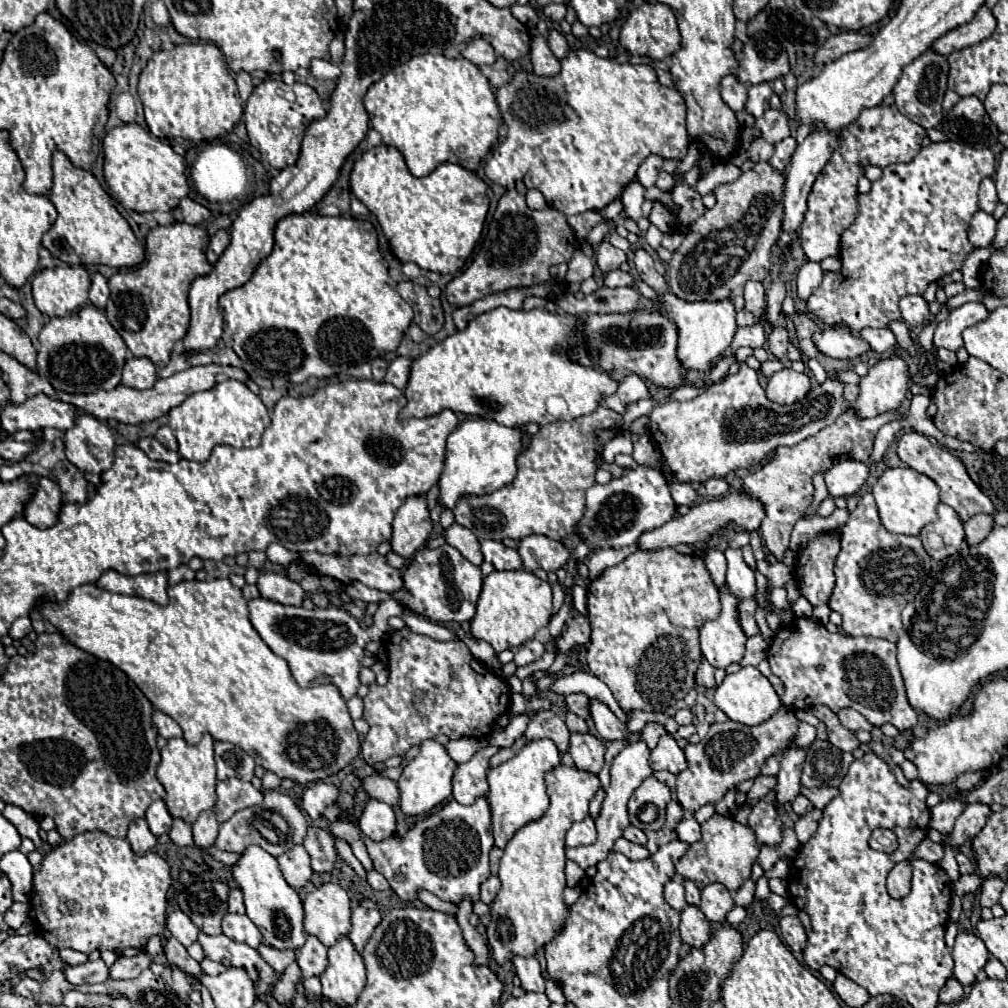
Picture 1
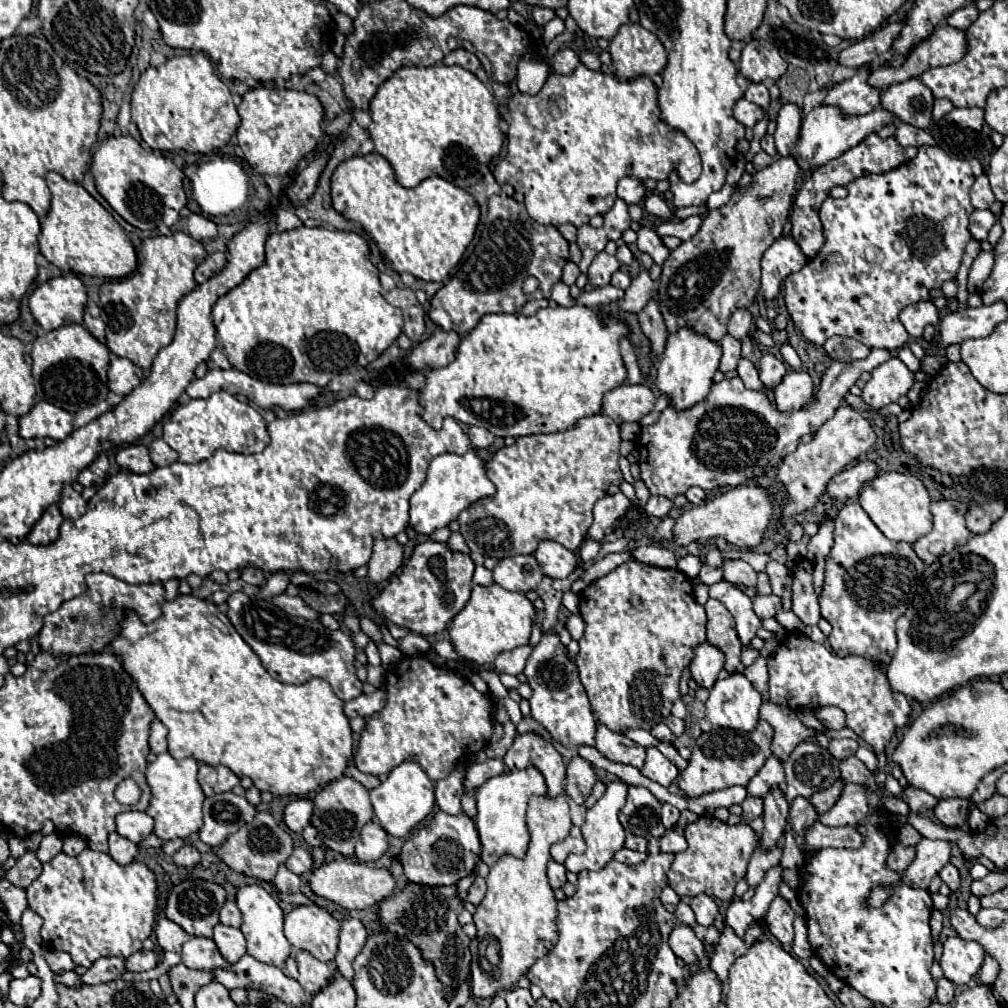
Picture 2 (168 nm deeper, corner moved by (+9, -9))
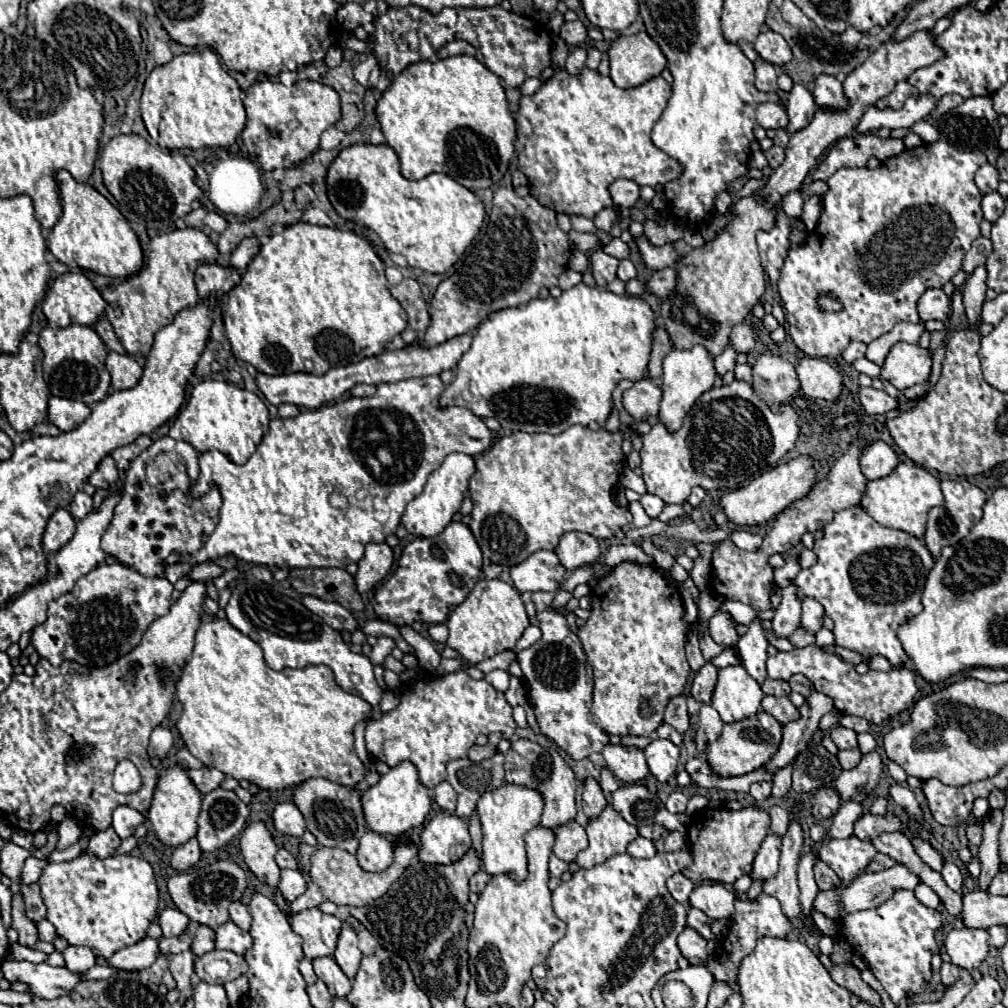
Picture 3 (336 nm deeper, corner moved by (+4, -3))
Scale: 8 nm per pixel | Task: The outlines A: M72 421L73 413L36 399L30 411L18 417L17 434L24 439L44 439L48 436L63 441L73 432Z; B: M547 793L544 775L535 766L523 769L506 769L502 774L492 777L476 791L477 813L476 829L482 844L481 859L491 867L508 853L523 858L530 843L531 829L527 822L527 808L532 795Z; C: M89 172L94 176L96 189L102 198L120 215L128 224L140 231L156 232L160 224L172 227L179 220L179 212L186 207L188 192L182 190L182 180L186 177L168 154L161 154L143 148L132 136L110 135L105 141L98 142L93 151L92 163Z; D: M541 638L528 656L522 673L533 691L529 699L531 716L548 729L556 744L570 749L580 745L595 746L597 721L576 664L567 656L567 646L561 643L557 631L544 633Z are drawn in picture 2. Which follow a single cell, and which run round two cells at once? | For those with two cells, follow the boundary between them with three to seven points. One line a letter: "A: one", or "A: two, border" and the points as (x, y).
A: one
B: one
C: one
D: one

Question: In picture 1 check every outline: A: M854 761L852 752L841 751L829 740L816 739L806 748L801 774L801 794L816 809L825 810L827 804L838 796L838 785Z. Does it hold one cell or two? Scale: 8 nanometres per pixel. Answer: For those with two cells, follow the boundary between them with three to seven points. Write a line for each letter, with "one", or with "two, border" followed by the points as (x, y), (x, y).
A: two, border (802, 787), (828, 785), (837, 787)

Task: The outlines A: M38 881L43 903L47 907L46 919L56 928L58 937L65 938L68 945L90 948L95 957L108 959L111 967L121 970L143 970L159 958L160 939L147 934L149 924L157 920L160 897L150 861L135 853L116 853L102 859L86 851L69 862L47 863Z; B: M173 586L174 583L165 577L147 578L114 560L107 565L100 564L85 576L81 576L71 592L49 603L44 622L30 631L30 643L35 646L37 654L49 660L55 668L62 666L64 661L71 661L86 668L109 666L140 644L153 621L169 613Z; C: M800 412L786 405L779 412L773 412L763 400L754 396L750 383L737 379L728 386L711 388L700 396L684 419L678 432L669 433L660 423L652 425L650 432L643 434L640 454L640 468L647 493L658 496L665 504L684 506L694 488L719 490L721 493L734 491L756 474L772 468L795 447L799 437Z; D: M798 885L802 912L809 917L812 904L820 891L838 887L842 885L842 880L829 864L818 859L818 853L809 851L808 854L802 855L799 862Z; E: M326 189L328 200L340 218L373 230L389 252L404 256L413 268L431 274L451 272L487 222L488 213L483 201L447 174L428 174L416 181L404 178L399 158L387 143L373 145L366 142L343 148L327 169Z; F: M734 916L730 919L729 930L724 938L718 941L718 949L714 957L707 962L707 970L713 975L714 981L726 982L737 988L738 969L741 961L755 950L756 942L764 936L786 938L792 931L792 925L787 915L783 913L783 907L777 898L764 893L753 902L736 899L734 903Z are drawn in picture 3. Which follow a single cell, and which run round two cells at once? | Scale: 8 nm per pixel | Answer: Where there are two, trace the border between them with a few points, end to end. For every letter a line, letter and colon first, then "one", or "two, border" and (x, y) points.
A: two, border (147, 935), (131, 945), (118, 949), (108, 959)
B: one
C: one
D: two, border (817, 858), (813, 864), (813, 877), (819, 891)
E: one
F: one

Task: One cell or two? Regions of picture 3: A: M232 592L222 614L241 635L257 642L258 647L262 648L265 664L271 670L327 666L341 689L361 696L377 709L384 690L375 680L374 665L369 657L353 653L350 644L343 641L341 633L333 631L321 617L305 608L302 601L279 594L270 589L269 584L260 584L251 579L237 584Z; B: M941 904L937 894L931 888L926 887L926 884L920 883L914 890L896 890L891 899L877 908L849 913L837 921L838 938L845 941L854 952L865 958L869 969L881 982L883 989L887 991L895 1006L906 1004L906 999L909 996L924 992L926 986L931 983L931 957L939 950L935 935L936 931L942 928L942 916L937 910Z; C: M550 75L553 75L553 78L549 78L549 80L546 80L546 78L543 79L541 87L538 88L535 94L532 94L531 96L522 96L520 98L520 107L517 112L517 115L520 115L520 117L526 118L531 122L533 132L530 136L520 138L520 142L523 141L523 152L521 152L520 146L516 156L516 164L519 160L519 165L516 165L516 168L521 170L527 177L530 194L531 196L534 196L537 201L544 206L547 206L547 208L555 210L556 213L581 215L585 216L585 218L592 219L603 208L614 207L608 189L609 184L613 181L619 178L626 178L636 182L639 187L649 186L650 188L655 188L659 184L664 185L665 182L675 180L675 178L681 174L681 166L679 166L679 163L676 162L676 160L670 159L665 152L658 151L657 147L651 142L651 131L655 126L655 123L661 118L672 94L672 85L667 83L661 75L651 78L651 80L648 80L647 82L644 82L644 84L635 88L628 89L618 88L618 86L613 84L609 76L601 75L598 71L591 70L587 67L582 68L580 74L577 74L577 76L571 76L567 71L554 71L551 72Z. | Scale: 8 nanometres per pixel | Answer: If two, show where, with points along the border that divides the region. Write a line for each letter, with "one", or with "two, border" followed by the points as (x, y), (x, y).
A: one
B: two, border (913, 890), (913, 894), (924, 905), (936, 909)
C: one

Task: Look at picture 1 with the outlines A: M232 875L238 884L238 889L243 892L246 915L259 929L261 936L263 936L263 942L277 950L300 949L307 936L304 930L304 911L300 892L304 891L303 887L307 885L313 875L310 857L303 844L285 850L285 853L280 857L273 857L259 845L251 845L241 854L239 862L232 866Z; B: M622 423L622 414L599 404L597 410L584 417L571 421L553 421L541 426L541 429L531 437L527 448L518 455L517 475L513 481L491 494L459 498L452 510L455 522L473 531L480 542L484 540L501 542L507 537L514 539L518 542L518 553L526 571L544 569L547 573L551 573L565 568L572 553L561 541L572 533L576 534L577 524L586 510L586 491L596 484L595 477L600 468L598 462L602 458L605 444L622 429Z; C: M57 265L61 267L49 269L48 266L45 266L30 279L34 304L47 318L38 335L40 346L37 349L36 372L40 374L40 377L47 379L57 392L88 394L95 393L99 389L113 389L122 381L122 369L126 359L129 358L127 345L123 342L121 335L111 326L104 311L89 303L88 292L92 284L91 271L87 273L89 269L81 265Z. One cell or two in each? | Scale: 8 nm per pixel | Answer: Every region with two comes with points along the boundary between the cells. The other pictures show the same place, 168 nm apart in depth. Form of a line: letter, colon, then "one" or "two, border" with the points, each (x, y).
A: two, border (276, 857), (276, 863), (284, 880), (300, 891)
B: two, border (560, 541), (544, 534), (528, 534), (518, 542)
C: two, border (88, 303), (65, 316), (55, 316), (47, 319)

